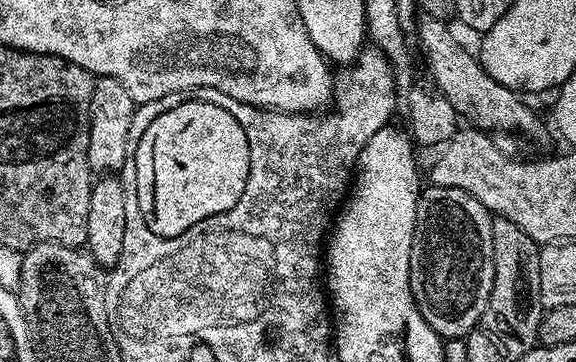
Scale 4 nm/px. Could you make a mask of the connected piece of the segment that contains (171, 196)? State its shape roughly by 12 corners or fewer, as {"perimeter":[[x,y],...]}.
{"perimeter":[[177,104],[145,128],[137,204],[172,238],[229,212],[249,180],[245,128]]}

